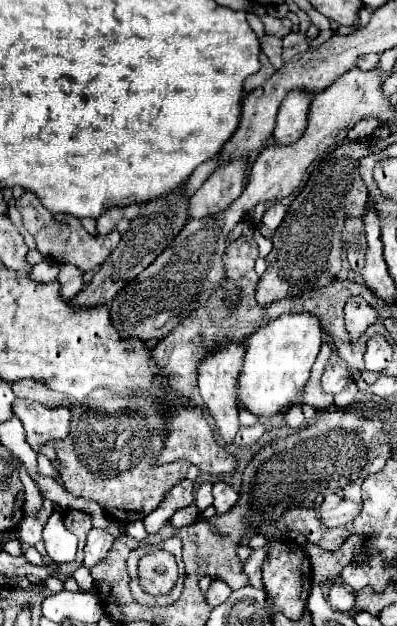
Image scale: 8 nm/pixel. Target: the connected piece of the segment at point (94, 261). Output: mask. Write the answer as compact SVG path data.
M26 192L26 196L22 200L18 200L18 210L22 214L26 230L34 236L36 246L44 256L48 256L48 258L52 258L52 260L56 260L60 264L72 264L72 266L76 266L76 268L80 268L84 272L96 270L108 258L108 254L116 248L116 244L120 242L118 232L110 232L106 236L90 236L82 228L78 218L56 216L56 214L44 210L40 200L30 192Z

